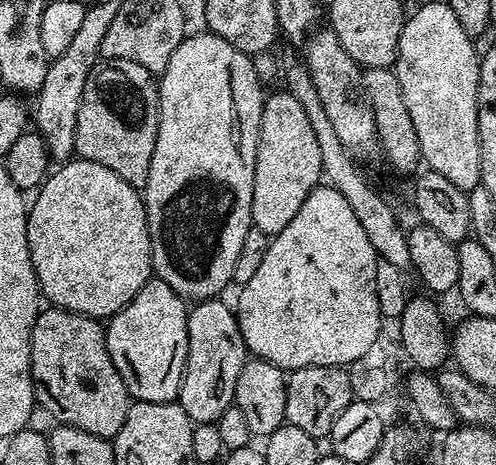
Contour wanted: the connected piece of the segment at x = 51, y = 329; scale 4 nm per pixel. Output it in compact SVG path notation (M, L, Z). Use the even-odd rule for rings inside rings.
M42 308L31 331L31 375L36 404L40 408L42 405L54 417L54 422L70 425L106 439L116 437L123 427L131 404L129 388L123 383L123 375L119 375L107 351L105 325L98 318L72 313L70 309Z

